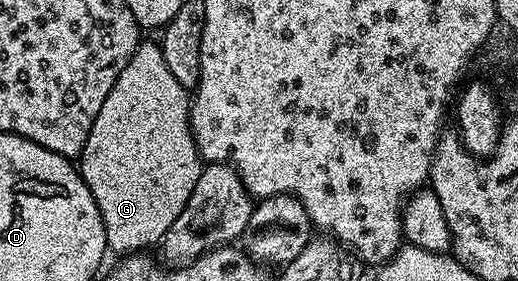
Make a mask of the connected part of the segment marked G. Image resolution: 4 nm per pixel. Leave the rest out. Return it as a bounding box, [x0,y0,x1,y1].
[79,40,203,256]

